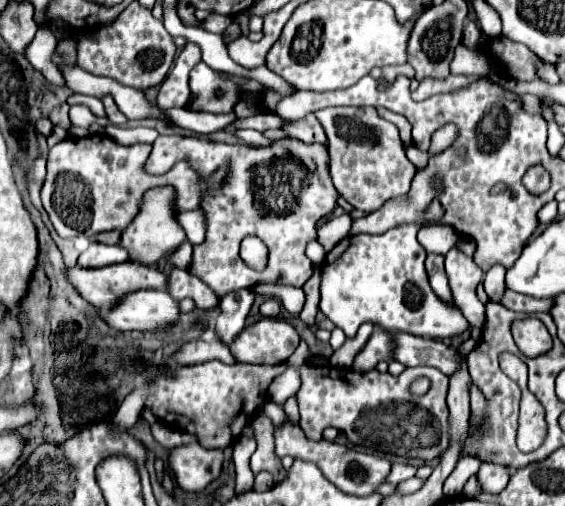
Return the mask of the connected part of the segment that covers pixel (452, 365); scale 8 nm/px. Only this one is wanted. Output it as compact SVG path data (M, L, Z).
M399 333L395 339L395 361L403 363L405 367L417 365L431 365L443 371L447 377L455 375L457 369L463 365L455 347L445 345L443 341L425 339L409 333Z

